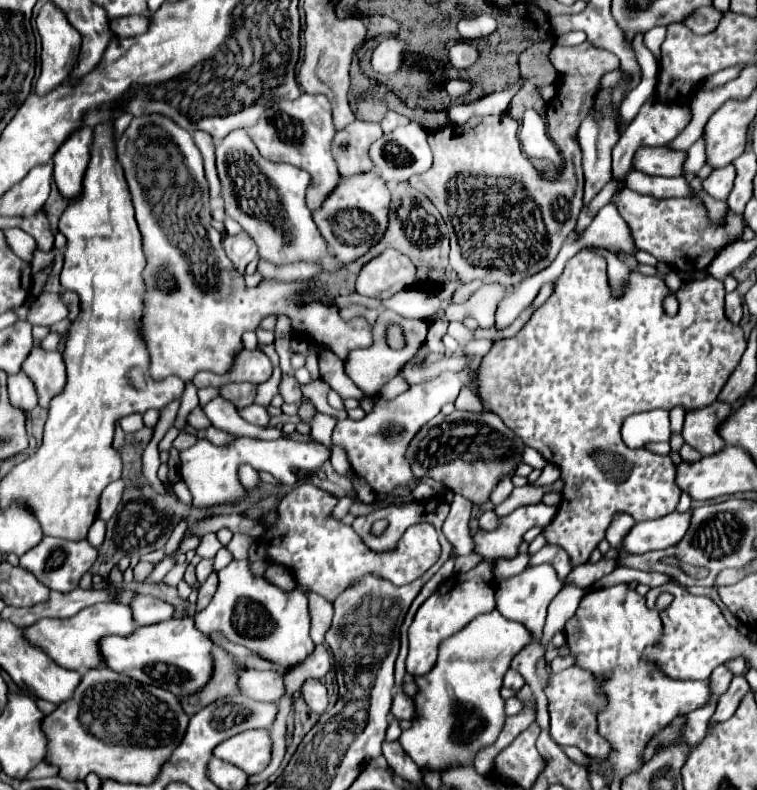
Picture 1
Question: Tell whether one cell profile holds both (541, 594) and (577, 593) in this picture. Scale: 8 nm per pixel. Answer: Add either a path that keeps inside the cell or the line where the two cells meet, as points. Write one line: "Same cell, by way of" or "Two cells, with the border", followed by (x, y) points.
Two cells, with the border (539, 641), (542, 639), (543, 627), (545, 626), (549, 605), (551, 604), (551, 601), (553, 601), (553, 599), (564, 589), (564, 585)

